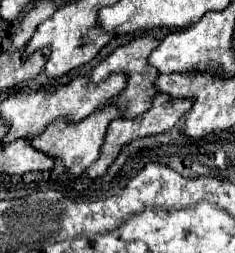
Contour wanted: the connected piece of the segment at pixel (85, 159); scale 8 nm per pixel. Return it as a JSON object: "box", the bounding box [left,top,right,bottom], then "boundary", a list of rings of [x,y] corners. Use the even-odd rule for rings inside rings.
{"box":[32,106,120,176],"boundary":[[[112,106],[100,108],[94,114],[90,114],[88,118],[80,120],[80,122],[68,122],[68,120],[56,120],[52,122],[52,126],[46,128],[44,134],[38,134],[36,138],[32,138],[32,146],[62,160],[64,166],[68,168],[70,174],[80,176],[92,162],[96,162],[98,158],[98,148],[104,142],[104,134],[106,134],[106,126],[114,120],[120,118],[120,114],[116,114],[116,110],[112,110]]]}

